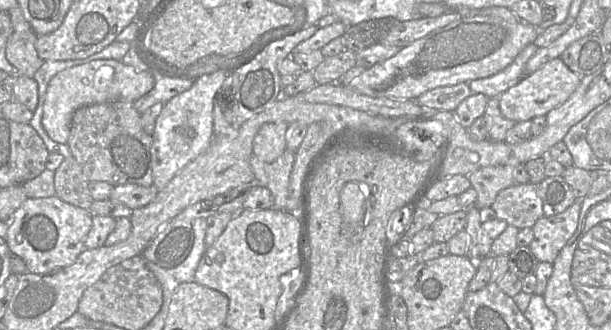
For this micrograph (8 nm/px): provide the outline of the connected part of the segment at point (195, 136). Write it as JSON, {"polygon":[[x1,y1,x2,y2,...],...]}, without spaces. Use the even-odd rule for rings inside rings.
{"polygon":[[216,71,195,79,192,87,164,104,152,134,151,159,154,186,162,190,187,164,209,147,213,138,214,99,229,73]]}

